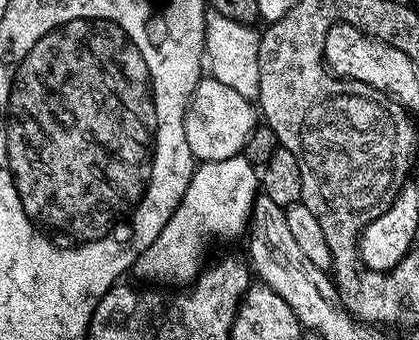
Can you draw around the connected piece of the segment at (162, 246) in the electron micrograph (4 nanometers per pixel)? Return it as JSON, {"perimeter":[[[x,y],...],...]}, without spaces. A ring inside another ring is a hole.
{"perimeter":[[[237,156],[230,160],[201,162],[193,169],[192,179],[180,207],[172,213],[166,228],[162,228],[158,240],[154,240],[154,244],[150,244],[150,248],[146,248],[143,256],[136,261],[135,273],[145,274],[148,278],[177,278],[178,281],[187,283],[201,273],[200,257],[204,254],[204,237],[207,234],[221,234],[224,238],[232,238],[235,234],[245,233],[252,215],[252,206],[258,195],[258,170],[246,159],[247,157]]]}

